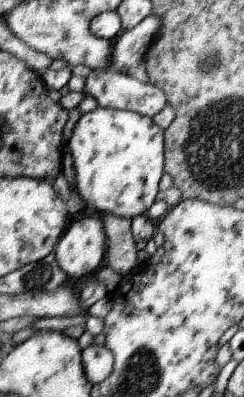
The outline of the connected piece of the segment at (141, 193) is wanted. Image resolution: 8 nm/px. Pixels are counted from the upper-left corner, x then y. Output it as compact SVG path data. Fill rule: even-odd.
M99 108L83 114L71 138L67 140L73 172L75 172L75 190L87 208L93 208L103 214L113 214L119 218L135 218L153 206L155 194L159 192L159 182L163 178L165 164L165 138L163 130L157 128L151 118Z

